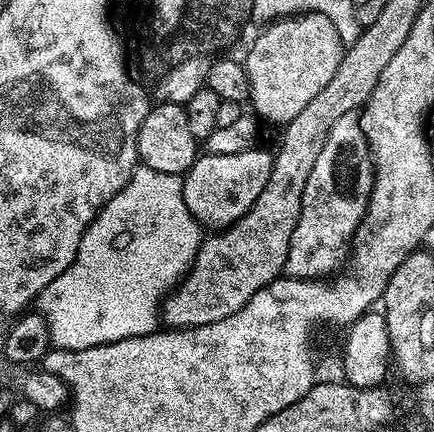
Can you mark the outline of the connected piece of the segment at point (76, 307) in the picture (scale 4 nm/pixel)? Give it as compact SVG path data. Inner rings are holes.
M137 165L127 184L96 213L96 219L86 228L70 268L40 293L38 308L48 320L53 347L94 348L107 342L153 333L158 326L158 311L166 292L187 274L200 250L200 230L201 222L186 206L183 177Z

